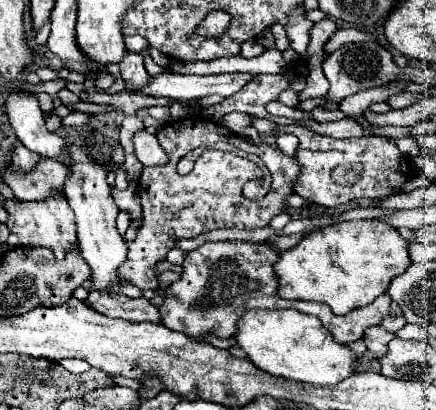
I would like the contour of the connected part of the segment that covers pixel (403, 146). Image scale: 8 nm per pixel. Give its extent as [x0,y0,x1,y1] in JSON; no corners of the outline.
[392,138,420,158]

